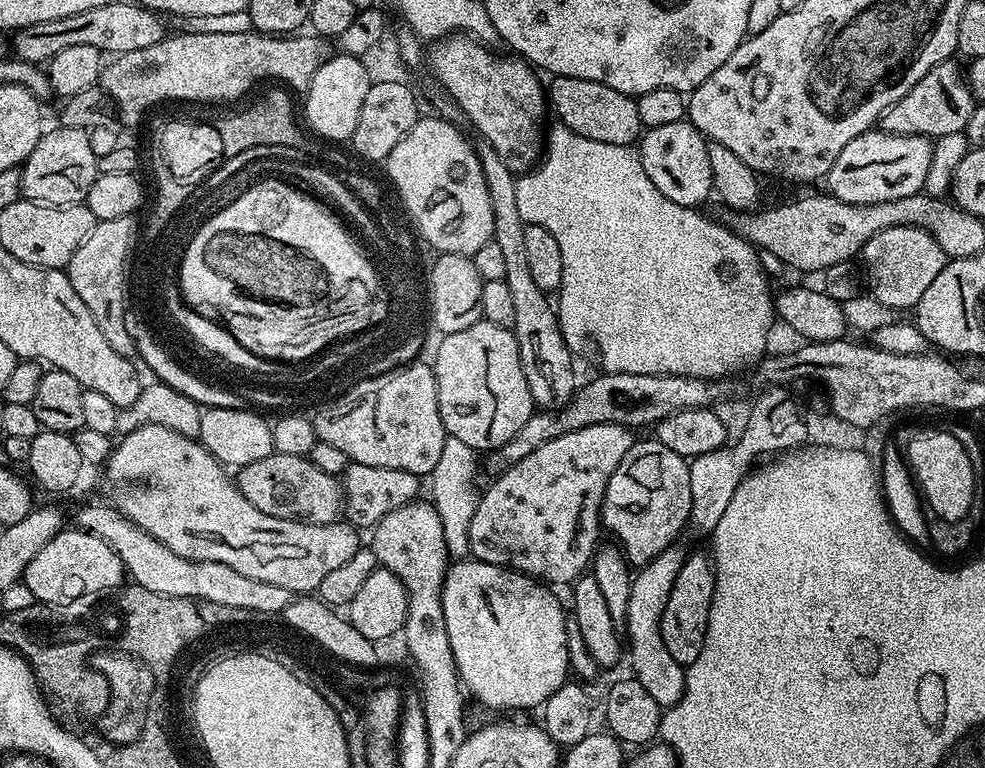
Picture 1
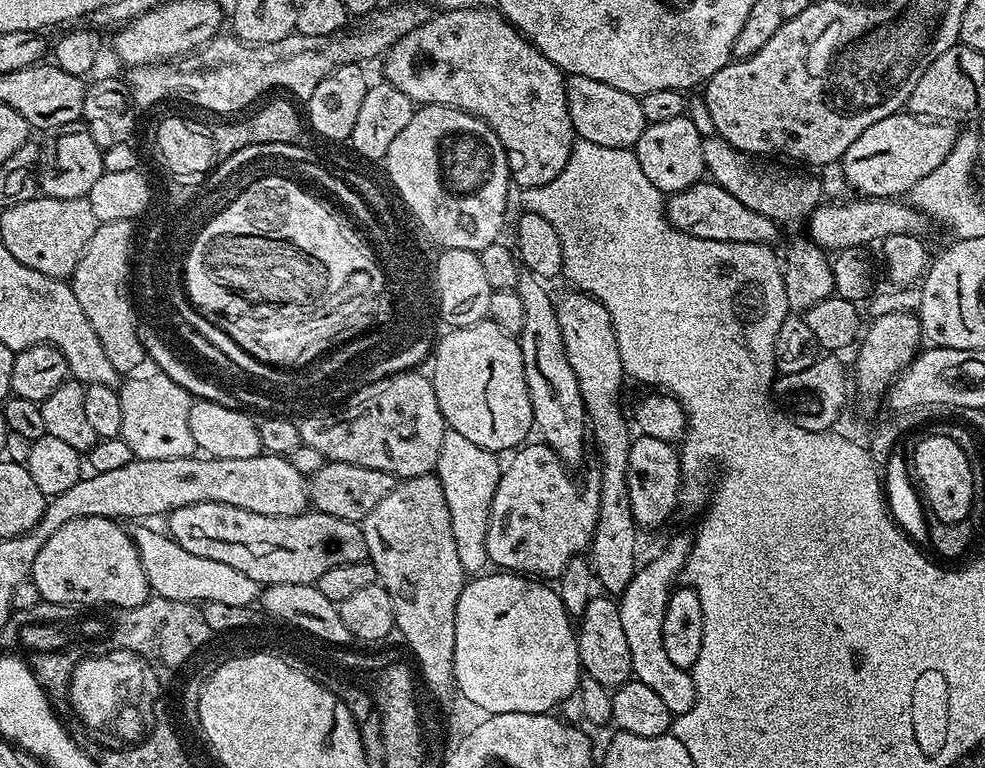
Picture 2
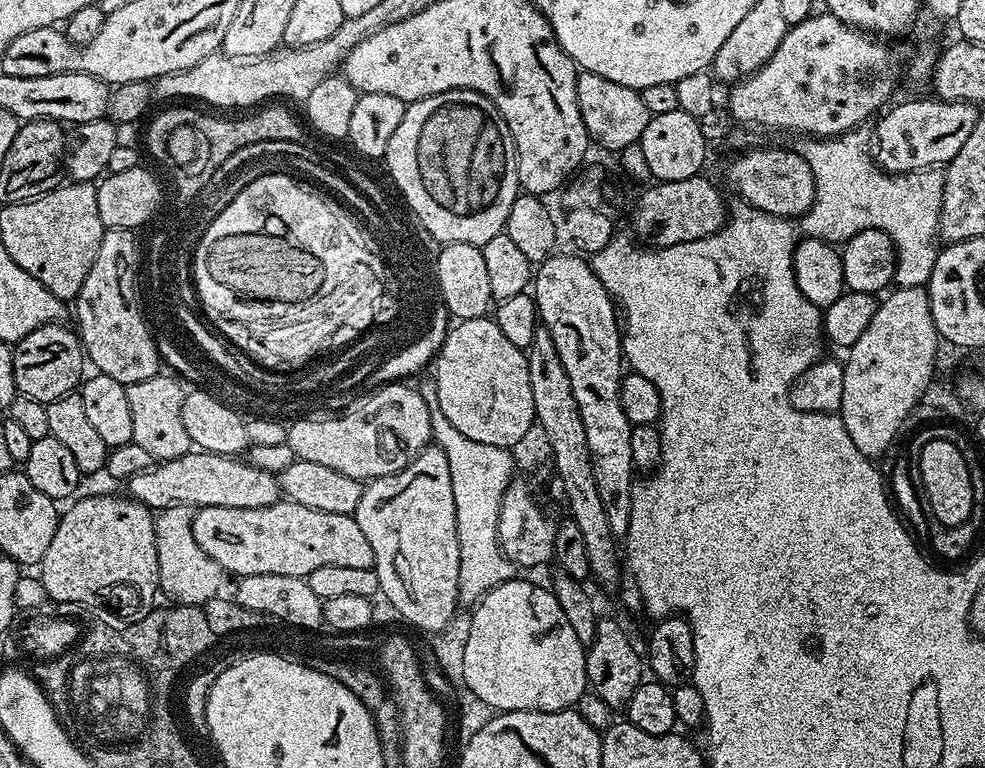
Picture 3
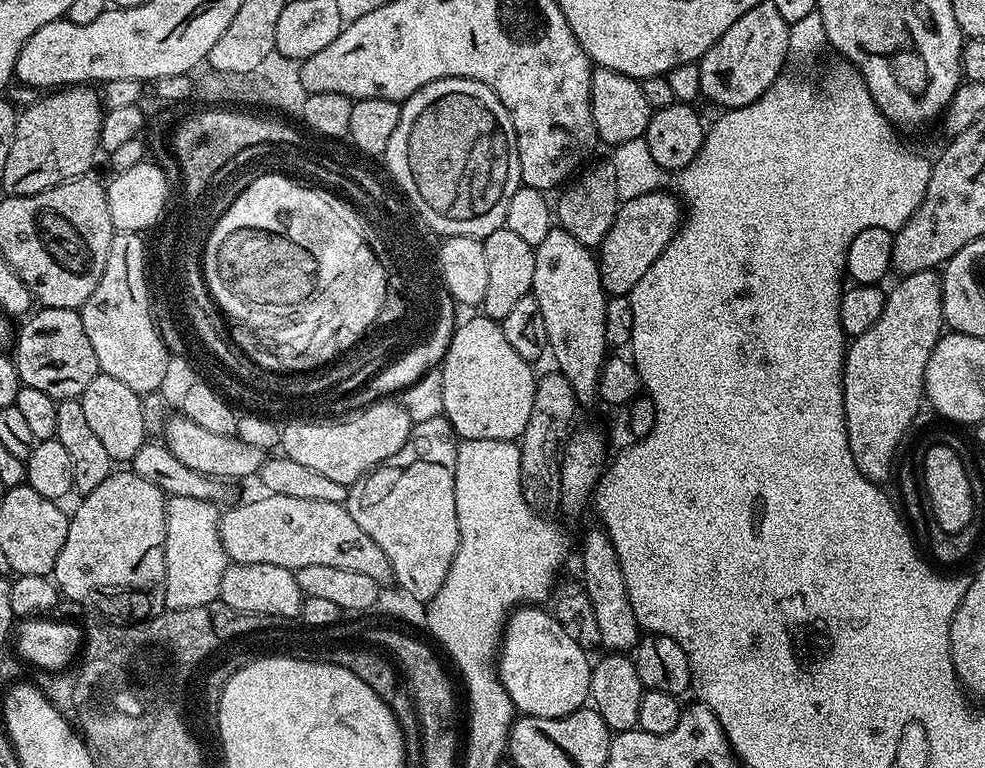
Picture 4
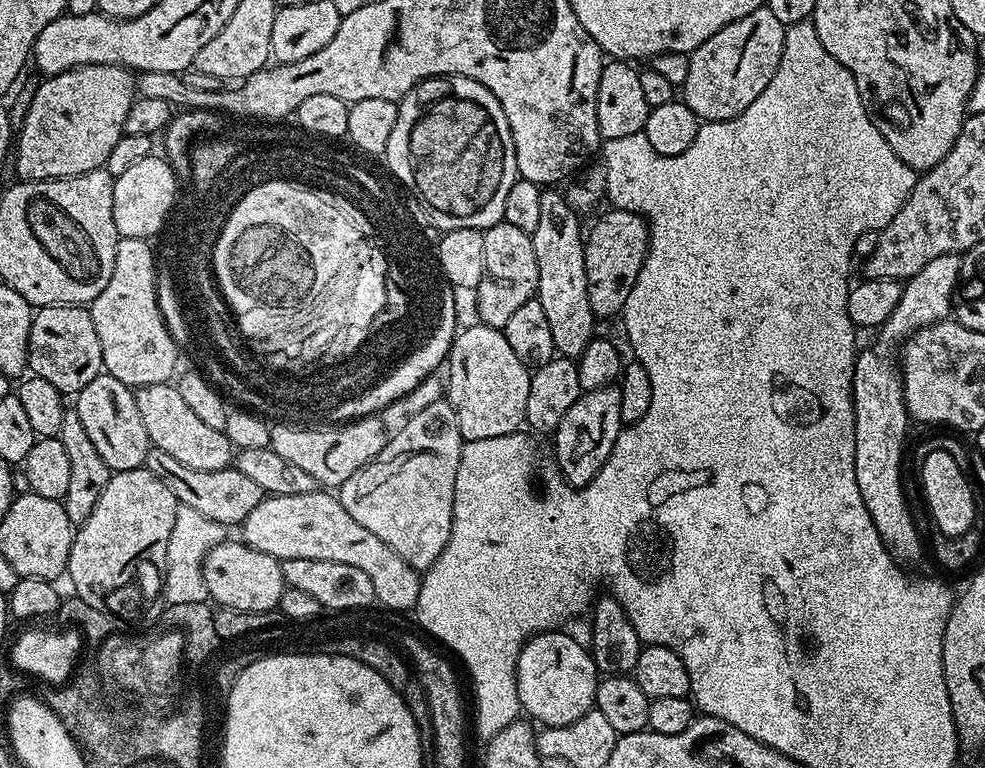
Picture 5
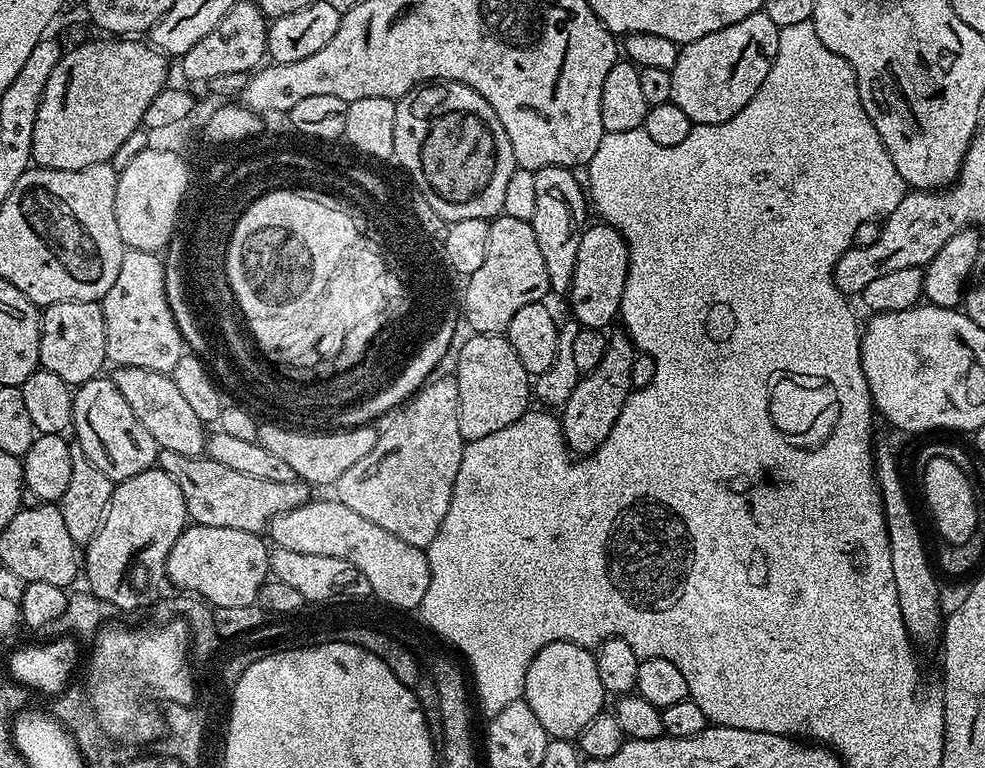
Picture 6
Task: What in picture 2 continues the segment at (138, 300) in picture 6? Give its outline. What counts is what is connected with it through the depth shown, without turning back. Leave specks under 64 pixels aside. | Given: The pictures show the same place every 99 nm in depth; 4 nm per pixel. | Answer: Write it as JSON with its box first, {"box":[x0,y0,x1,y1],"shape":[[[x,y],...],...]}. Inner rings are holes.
{"box":[70,220,146,374],"shape":[[[131,220],[97,223],[94,238],[90,238],[78,266],[70,277],[74,298],[78,298],[86,318],[90,318],[90,326],[94,326],[94,334],[98,334],[98,342],[102,342],[102,350],[106,350],[106,358],[110,358],[110,366],[114,366],[114,370],[122,374],[135,373],[137,371],[135,368],[146,360],[144,347],[138,338],[134,296],[125,279],[130,242],[128,236],[133,230],[133,225]]]}

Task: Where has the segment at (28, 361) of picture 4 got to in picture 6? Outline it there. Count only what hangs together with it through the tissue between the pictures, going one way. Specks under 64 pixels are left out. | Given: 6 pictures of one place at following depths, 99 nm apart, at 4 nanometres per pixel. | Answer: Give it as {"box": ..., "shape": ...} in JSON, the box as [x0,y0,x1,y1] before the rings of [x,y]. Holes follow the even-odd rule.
{"box":[40,301,106,386],"shape":[[[97,301],[58,302],[47,305],[40,318],[40,368],[58,374],[67,384],[79,386],[97,379],[106,365],[106,322]]]}

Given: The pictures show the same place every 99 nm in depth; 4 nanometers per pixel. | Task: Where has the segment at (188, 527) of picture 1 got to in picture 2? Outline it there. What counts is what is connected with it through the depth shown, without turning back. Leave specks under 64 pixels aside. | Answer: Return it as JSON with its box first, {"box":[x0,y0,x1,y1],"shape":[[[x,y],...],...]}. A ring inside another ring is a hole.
{"box":[167,502,368,586],"shape":[[[198,502],[173,510],[167,517],[167,531],[178,542],[178,546],[182,546],[182,550],[190,550],[190,554],[198,554],[202,558],[214,558],[214,562],[226,562],[226,566],[234,566],[234,570],[250,574],[250,578],[254,578],[261,586],[282,582],[315,584],[326,570],[330,570],[330,566],[368,559],[364,530],[357,521],[334,518],[315,510],[305,510],[298,516],[267,516],[242,510],[238,506]]]}

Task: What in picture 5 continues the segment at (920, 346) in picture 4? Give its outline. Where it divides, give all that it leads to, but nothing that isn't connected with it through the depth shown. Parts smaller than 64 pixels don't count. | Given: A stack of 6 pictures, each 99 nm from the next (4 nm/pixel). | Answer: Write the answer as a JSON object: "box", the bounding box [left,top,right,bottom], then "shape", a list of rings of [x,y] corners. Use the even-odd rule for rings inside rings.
{"box":[852,254,962,560],"shape":[[[953,254],[934,258],[934,262],[926,262],[918,274],[903,281],[902,298],[898,298],[898,306],[894,306],[894,314],[878,329],[880,348],[868,348],[856,357],[854,378],[852,379],[852,401],[854,402],[854,478],[858,478],[858,490],[862,494],[862,502],[866,502],[866,510],[870,510],[870,518],[882,538],[888,553],[897,560],[916,560],[920,556],[920,532],[916,529],[916,520],[908,509],[908,500],[904,497],[904,484],[900,481],[900,463],[904,460],[904,439],[908,436],[910,417],[904,401],[904,379],[894,356],[888,351],[899,345],[918,329],[940,320],[949,319],[954,312],[954,301],[958,296],[958,285],[961,283],[962,260]]]}

